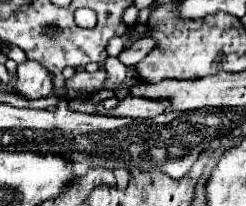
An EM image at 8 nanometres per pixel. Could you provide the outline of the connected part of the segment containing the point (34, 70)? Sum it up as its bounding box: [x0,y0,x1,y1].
[16,60,52,100]

